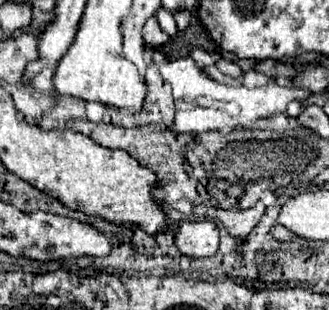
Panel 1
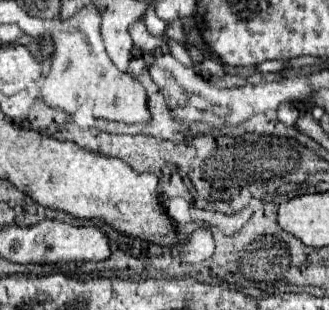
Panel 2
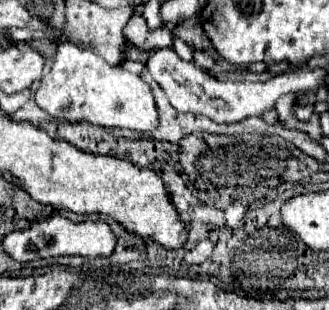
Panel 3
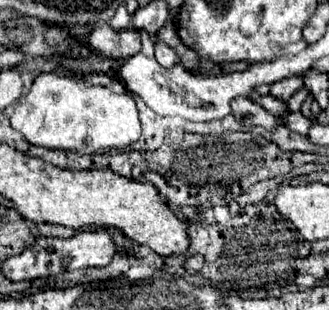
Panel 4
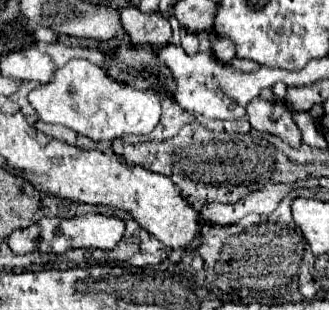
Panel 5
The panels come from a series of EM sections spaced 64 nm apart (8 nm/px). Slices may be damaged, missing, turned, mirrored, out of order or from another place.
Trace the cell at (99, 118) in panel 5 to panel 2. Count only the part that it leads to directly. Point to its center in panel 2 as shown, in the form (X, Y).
(82, 75)

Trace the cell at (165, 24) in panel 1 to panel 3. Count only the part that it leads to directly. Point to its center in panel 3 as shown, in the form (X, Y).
(152, 12)

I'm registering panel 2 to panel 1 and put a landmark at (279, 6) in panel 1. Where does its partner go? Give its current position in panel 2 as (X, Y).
(268, 10)

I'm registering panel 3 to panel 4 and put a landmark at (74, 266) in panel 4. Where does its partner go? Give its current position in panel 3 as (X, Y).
(78, 249)

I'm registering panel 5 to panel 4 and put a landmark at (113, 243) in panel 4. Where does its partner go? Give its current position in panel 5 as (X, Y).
(119, 230)

